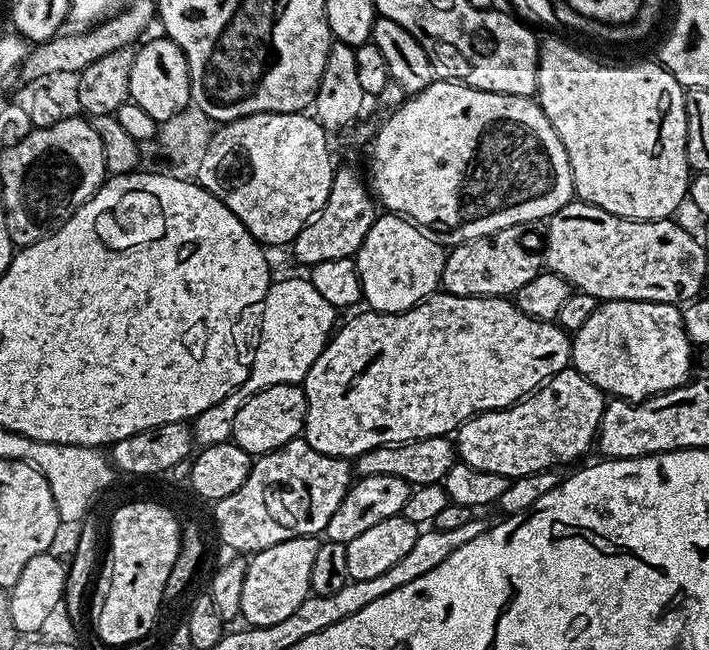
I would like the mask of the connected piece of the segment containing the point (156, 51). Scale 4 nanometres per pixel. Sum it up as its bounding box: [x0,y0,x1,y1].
[130,39,192,122]

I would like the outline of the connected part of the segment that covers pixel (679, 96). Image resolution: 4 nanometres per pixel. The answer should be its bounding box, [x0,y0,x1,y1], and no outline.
[536,40,690,220]

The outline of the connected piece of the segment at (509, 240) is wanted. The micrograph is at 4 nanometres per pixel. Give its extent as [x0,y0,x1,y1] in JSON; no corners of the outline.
[440,224,545,296]

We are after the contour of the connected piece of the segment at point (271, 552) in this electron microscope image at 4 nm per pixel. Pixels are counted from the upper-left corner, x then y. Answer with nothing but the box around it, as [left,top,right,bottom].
[240,536,321,626]

